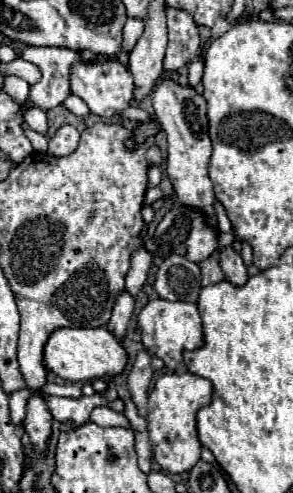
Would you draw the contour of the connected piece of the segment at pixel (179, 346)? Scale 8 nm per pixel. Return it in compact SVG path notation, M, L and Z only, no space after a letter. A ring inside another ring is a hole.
M151 300L139 314L139 328L143 332L143 344L153 354L159 356L169 370L175 370L183 362L183 352L197 350L203 346L203 326L197 312L197 304L189 302L167 302Z

